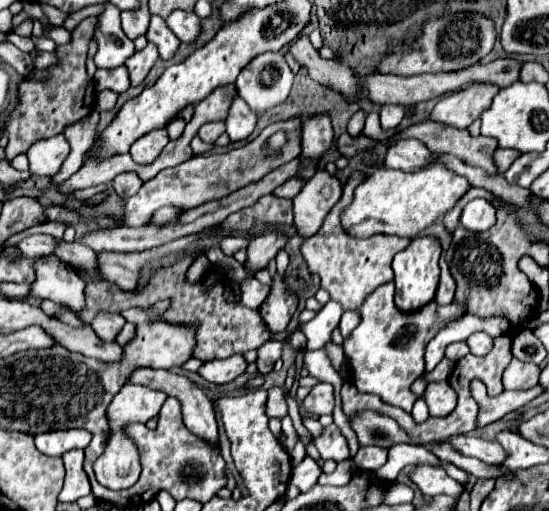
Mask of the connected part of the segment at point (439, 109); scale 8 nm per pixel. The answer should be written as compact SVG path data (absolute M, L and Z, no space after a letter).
M468 83L466 89L444 95L432 109L430 119L466 129L492 103L496 93L498 85L494 83Z

